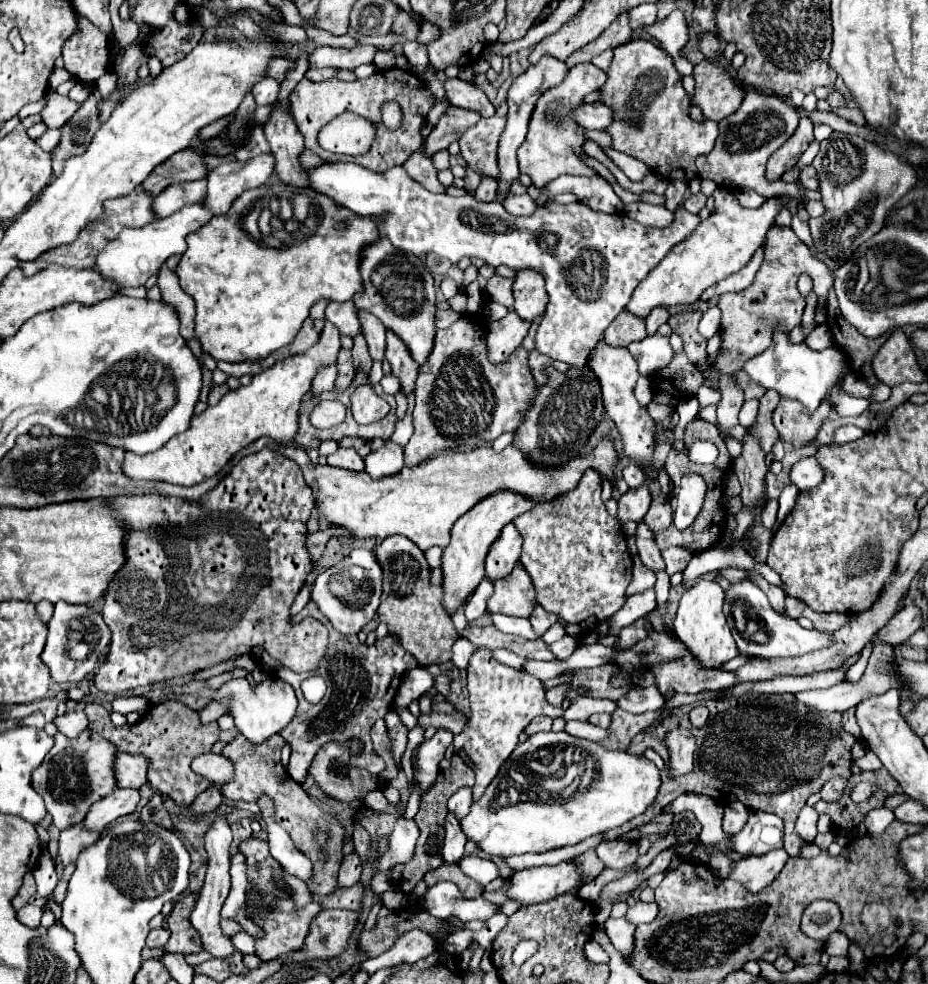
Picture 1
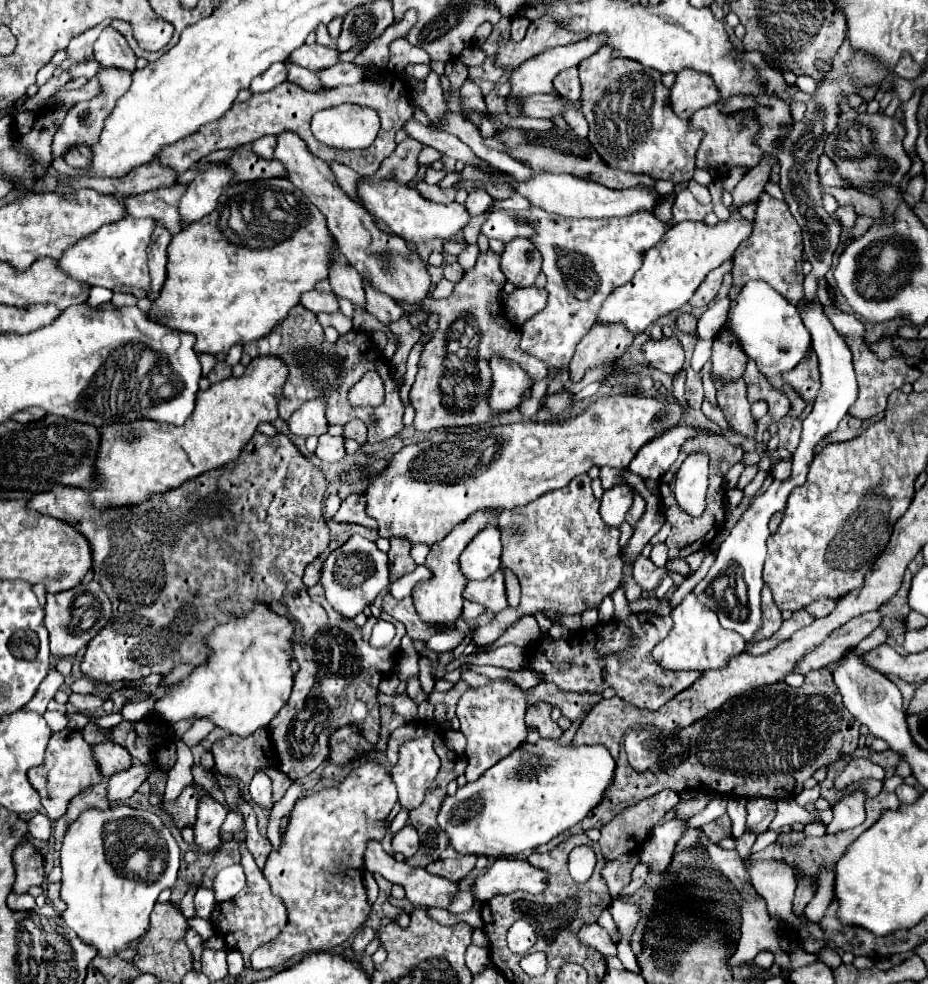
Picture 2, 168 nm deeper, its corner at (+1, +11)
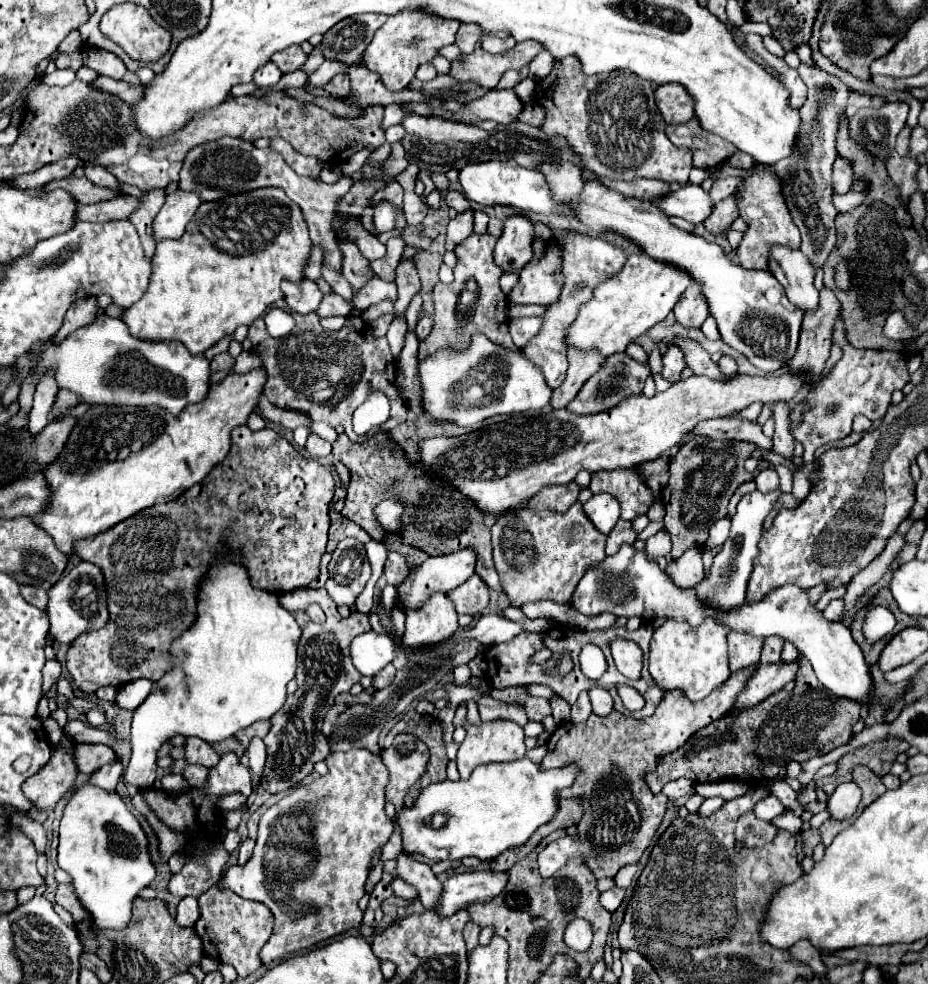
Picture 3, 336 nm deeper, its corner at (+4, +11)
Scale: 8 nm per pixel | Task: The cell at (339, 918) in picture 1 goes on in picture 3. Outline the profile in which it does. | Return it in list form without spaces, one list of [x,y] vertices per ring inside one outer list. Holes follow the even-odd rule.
[[[369,750],[331,752],[325,758],[325,764],[329,768],[327,776],[293,788],[261,816],[253,856],[245,866],[229,866],[217,882],[223,890],[231,890],[247,900],[253,898],[263,902],[273,912],[273,936],[261,948],[261,962],[265,966],[361,926],[363,912],[357,902],[365,894],[371,856],[393,834],[391,818],[385,814],[385,786],[389,784],[389,770],[383,764],[381,754],[373,754]]]

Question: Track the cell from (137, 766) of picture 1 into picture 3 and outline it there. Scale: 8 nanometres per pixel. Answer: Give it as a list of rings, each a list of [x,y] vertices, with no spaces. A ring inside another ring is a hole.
[[[75,744],[75,762],[79,772],[93,774],[105,764],[111,764],[117,760],[117,754],[113,748],[105,744]]]

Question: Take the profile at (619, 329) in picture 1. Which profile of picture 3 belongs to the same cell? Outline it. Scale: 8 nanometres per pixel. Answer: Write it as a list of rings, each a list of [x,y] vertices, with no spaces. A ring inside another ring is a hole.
[[[569,346],[569,370],[563,384],[553,392],[551,406],[553,408],[565,408],[569,400],[573,400],[579,392],[579,388],[605,364],[605,356],[597,350],[579,350],[575,346]]]

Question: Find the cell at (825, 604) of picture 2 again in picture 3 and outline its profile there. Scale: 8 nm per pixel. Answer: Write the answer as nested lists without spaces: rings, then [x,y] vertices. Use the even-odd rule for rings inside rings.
[[[831,600],[823,610],[823,616],[827,616],[827,620],[835,620],[841,616],[841,612],[843,612],[843,600]]]

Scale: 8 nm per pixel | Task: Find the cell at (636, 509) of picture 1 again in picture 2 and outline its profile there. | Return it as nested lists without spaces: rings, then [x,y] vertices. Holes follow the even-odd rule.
[[[614,486],[604,492],[600,500],[600,516],[606,526],[618,528],[624,522],[624,516],[632,504],[632,488],[630,486]]]

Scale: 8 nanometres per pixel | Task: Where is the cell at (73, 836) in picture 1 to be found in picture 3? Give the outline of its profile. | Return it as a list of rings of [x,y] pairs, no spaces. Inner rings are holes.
[[[117,760],[113,764],[107,764],[107,766],[99,768],[99,772],[91,774],[89,782],[95,784],[95,786],[99,786],[99,788],[103,788],[103,790],[107,790],[107,792],[113,792],[115,786],[117,786],[117,782],[119,782],[119,778],[121,778],[121,772],[123,772],[123,766]]]

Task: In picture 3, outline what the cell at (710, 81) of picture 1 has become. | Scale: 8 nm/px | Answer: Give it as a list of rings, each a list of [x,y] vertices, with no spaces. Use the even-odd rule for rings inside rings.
[[[681,84],[659,86],[655,102],[667,124],[683,124],[695,116],[695,98]]]

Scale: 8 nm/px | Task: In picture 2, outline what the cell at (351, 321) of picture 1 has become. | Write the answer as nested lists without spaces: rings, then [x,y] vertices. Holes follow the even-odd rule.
[[[310,290],[302,296],[300,304],[304,308],[308,308],[314,314],[320,312],[336,312],[338,310],[338,298],[332,292],[318,292],[318,290]]]

